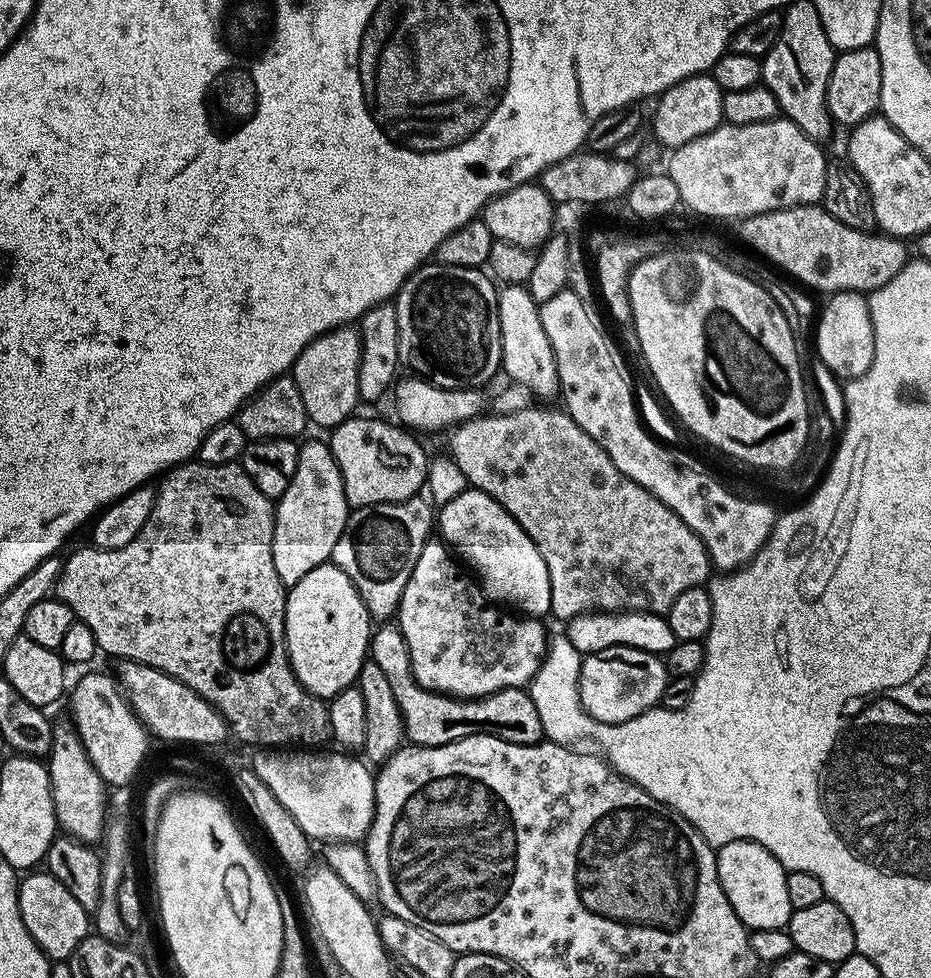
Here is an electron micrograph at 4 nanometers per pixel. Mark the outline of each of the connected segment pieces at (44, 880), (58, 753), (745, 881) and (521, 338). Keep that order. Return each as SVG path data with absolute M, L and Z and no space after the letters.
M32 870L25 876L28 877L25 880L21 879L18 884L22 922L26 926L26 930L30 930L34 942L44 951L44 955L48 957L49 961L67 961L74 954L76 947L90 934L89 909L83 908L75 900L74 894L70 894L70 890L66 890L66 886L62 886L62 882L58 882L58 878L54 878L51 872L47 870Z
M57 723L52 730L52 750L46 760L48 766L48 777L52 783L52 801L56 811L56 823L67 835L73 836L75 840L83 840L86 844L95 845L103 837L106 817L110 811L110 800L104 791L106 785L98 770L94 768L94 762L90 760L84 749L84 743L76 733L71 723Z
M749 840L721 844L716 852L716 869L722 890L745 928L770 930L787 925L794 911L790 906L790 894L786 894L788 872L766 846Z
M510 284L499 289L498 318L500 319L500 333L502 334L502 358L500 362L503 375L508 375L507 379L511 383L524 385L537 401L557 399L560 396L560 379L558 378L558 366L554 358L554 350L550 346L550 338L546 338L546 330L542 330L540 305L529 294L527 287Z

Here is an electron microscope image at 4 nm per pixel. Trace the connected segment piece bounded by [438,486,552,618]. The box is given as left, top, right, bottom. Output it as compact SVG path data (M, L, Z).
M469 486L458 498L450 498L439 509L438 532L445 544L476 567L475 575L489 600L500 606L520 608L516 610L533 618L551 613L550 570L546 570L538 546L490 494Z

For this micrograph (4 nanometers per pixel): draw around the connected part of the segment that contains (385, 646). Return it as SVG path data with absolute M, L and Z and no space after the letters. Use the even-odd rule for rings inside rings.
M381 623L373 631L370 658L390 681L394 702L398 702L398 710L404 719L404 735L413 745L437 748L471 736L497 736L515 744L538 744L545 739L542 718L538 718L531 691L524 688L503 688L489 696L475 698L446 696L423 688L414 678L406 638L402 638L395 623Z

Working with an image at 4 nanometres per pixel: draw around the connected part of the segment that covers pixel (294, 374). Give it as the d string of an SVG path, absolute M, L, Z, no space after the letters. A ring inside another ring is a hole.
M355 327L331 328L315 336L292 363L291 378L298 386L298 394L302 394L302 406L306 406L306 414L313 425L331 430L357 411L356 404L361 403L358 390L360 344L360 334Z

